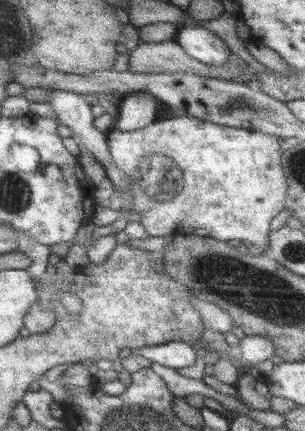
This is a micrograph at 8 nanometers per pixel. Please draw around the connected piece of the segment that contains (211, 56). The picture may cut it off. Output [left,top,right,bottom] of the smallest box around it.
[177,26,231,66]

